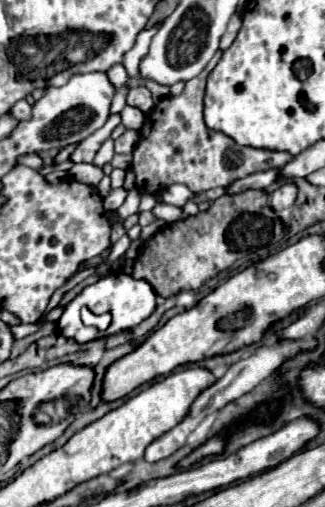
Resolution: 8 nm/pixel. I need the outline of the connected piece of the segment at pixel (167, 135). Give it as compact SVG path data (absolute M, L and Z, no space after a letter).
M218 50L216 56L208 62L208 66L196 78L186 82L186 88L180 96L162 98L154 106L156 108L154 114L144 120L138 146L134 148L134 160L130 166L136 176L138 192L160 194L160 190L168 188L170 184L184 184L194 194L198 194L218 186L228 186L238 178L244 178L260 170L284 166L290 160L288 152L240 146L230 136L206 128L202 120L204 86L206 86L206 76L218 64L220 56L222 52Z

